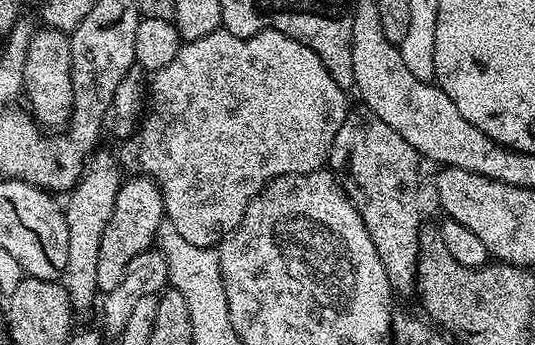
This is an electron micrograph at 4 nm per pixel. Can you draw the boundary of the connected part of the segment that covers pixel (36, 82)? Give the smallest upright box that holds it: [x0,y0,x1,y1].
[23,27,72,129]

